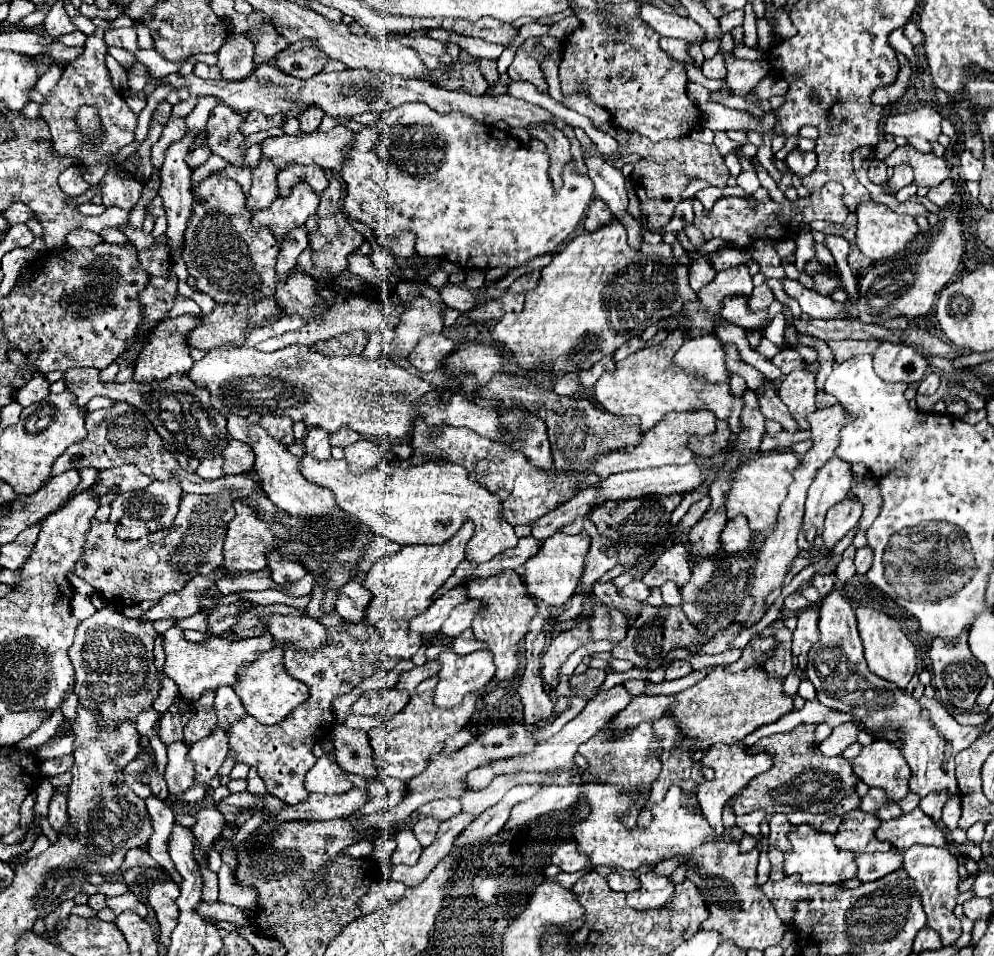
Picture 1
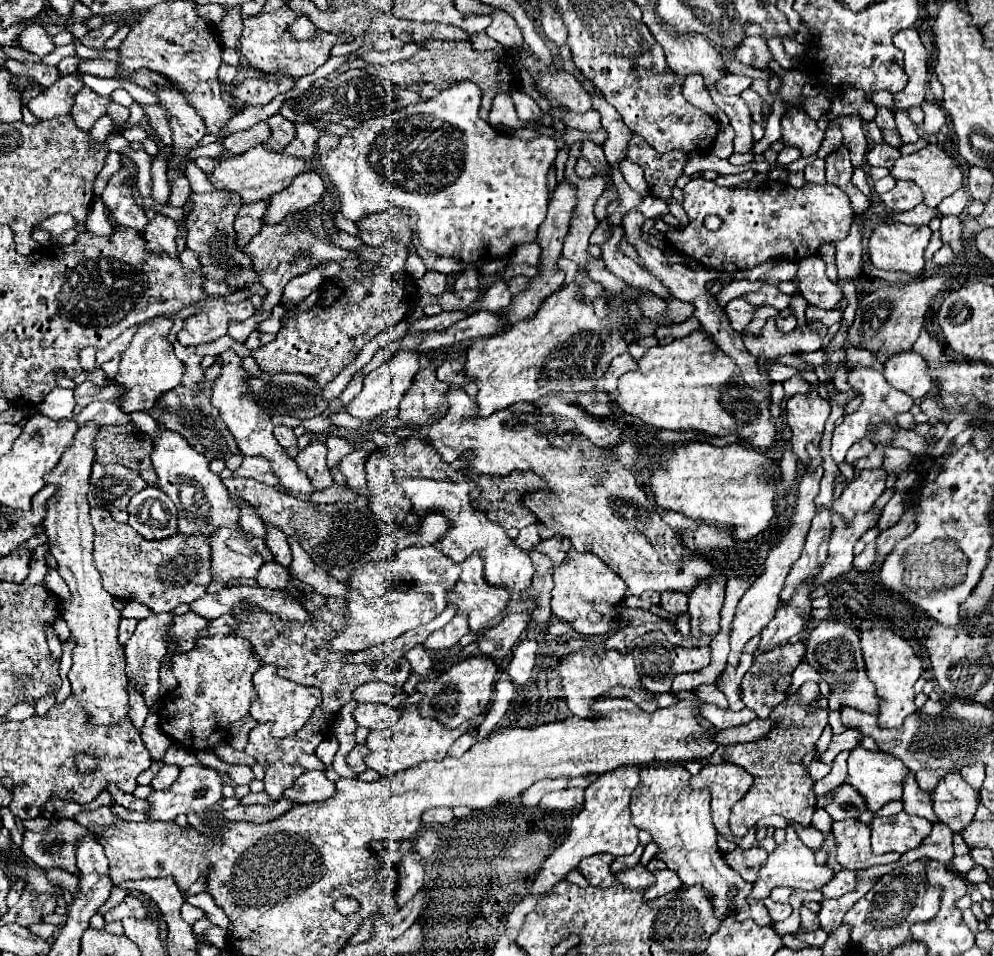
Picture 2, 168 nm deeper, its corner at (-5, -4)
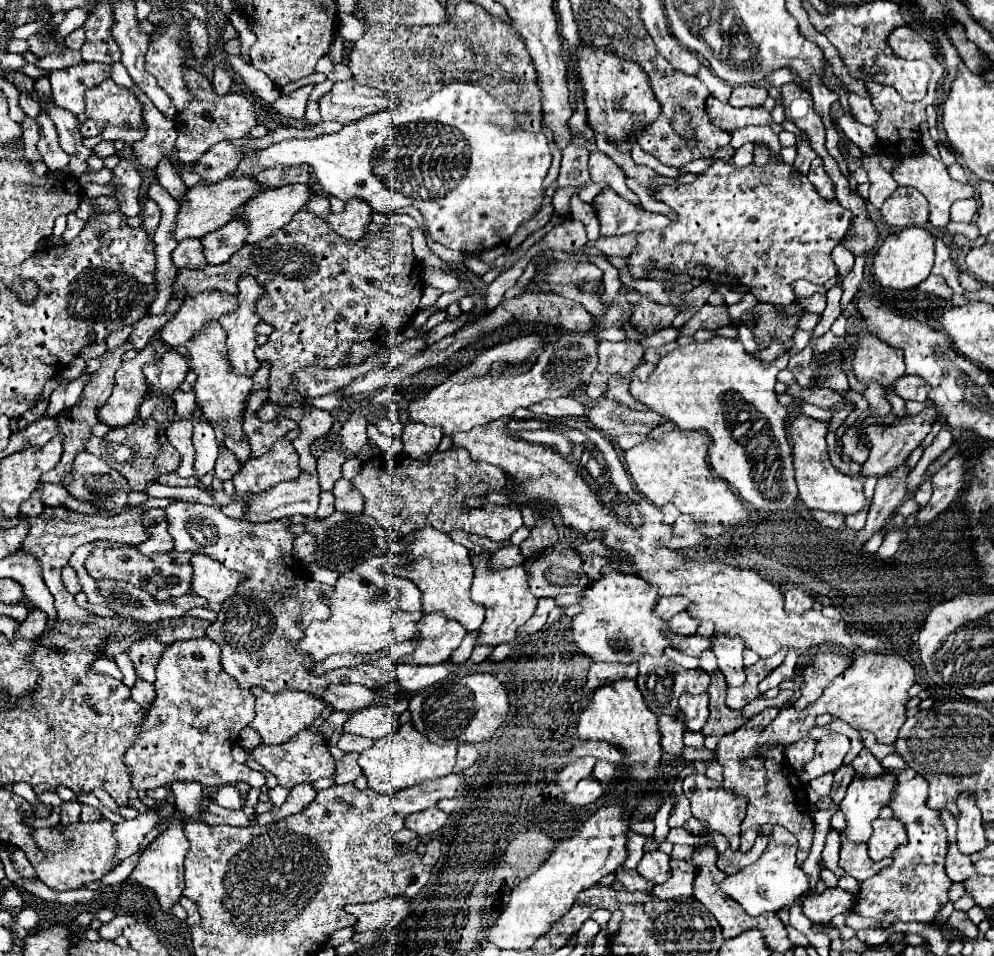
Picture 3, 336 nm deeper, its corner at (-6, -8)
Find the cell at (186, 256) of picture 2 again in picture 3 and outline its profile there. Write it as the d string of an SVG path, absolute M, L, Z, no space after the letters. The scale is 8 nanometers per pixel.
M242 220L228 222L226 226L210 232L210 234L204 234L200 242L204 246L206 262L208 264L228 262L230 256L246 244L246 234L248 234L248 226Z

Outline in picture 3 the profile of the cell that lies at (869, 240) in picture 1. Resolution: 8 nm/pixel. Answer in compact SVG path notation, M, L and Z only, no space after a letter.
M906 228L884 238L882 246L874 256L874 276L876 280L894 290L906 290L918 286L928 278L934 264L934 236L926 228Z

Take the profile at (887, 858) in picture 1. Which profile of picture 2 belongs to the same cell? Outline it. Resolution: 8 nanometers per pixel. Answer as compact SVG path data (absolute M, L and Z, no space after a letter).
M841 870L829 884L825 884L821 888L823 898L841 898L843 894L855 890L857 880L855 880L855 872L851 870Z

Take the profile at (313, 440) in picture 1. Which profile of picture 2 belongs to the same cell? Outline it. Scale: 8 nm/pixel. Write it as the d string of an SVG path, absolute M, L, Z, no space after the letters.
M319 440L311 442L305 450L301 450L295 458L297 466L301 472L305 472L311 480L311 484L315 486L315 490L325 490L333 484L333 478L331 478L331 472L325 464L325 454L327 454L327 446Z

